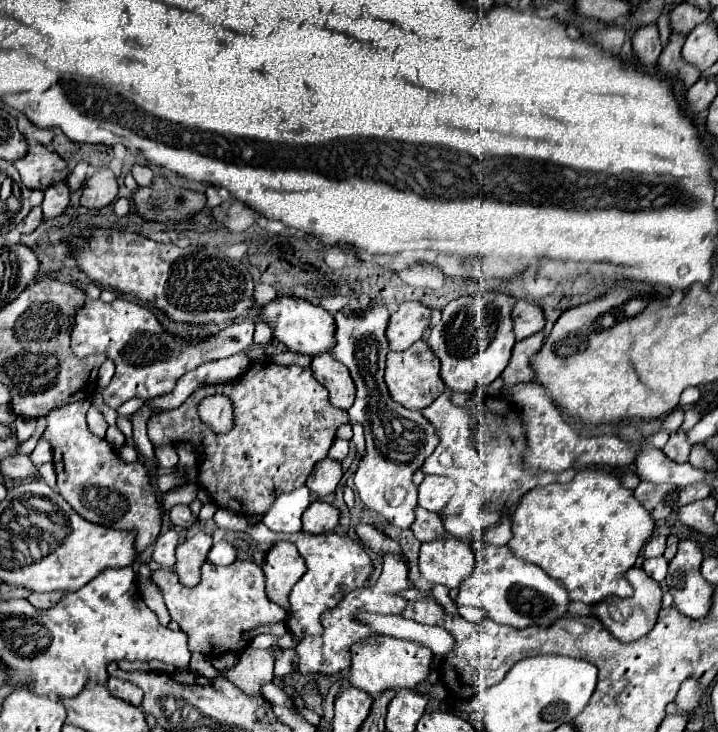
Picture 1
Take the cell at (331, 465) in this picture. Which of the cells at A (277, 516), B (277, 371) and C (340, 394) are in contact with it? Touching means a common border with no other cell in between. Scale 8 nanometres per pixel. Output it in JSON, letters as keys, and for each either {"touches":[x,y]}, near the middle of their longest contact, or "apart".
{"A":{"touches":[309,489]},"B":{"touches":[313,468]},"C":"apart"}

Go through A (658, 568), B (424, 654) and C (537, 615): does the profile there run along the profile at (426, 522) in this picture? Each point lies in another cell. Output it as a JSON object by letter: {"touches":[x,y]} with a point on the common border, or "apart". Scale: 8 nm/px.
{"A":"apart","B":"apart","C":"apart"}

